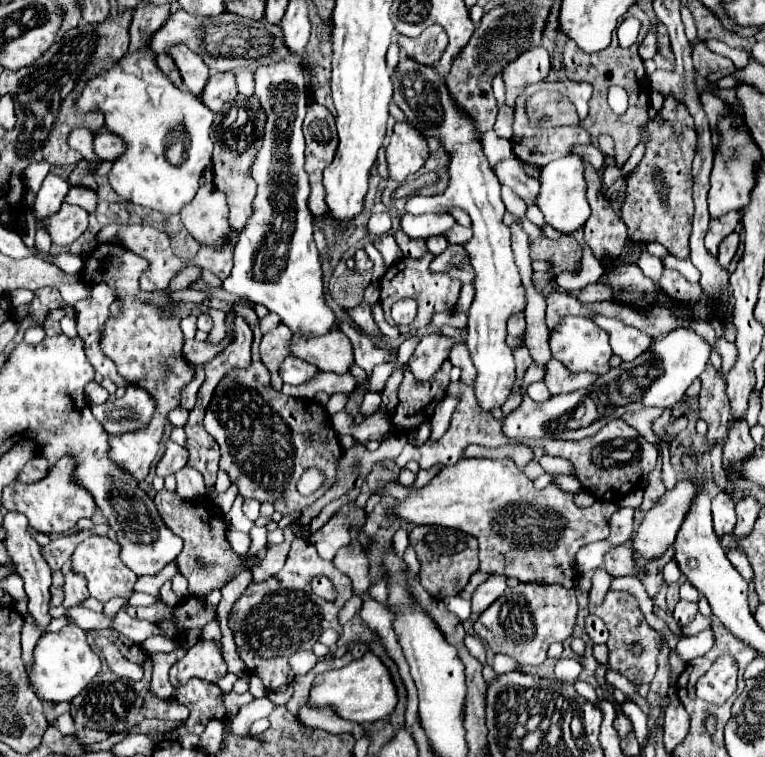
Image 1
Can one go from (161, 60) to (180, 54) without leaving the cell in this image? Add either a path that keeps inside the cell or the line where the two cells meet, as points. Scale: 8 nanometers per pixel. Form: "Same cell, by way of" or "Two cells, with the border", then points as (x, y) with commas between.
Two cells, with the border (165, 54), (172, 61), (174, 61), (175, 66), (178, 68), (179, 74), (181, 75), (183, 81), (183, 87)

